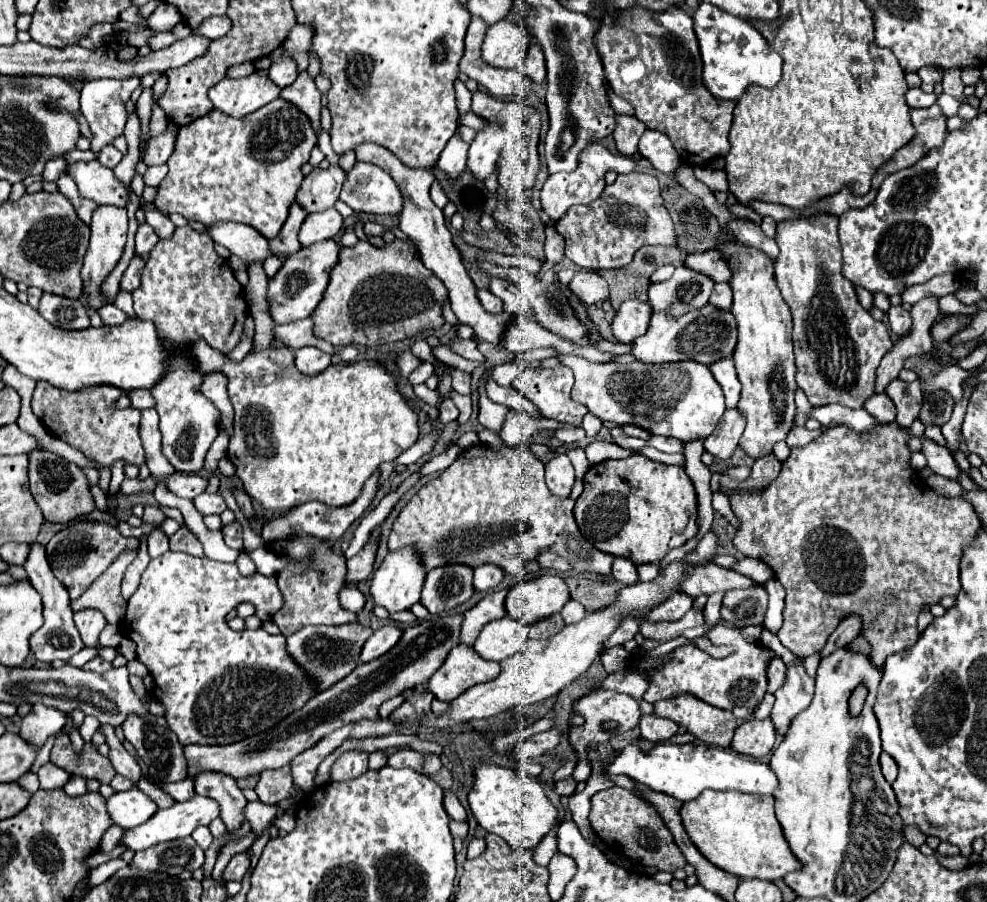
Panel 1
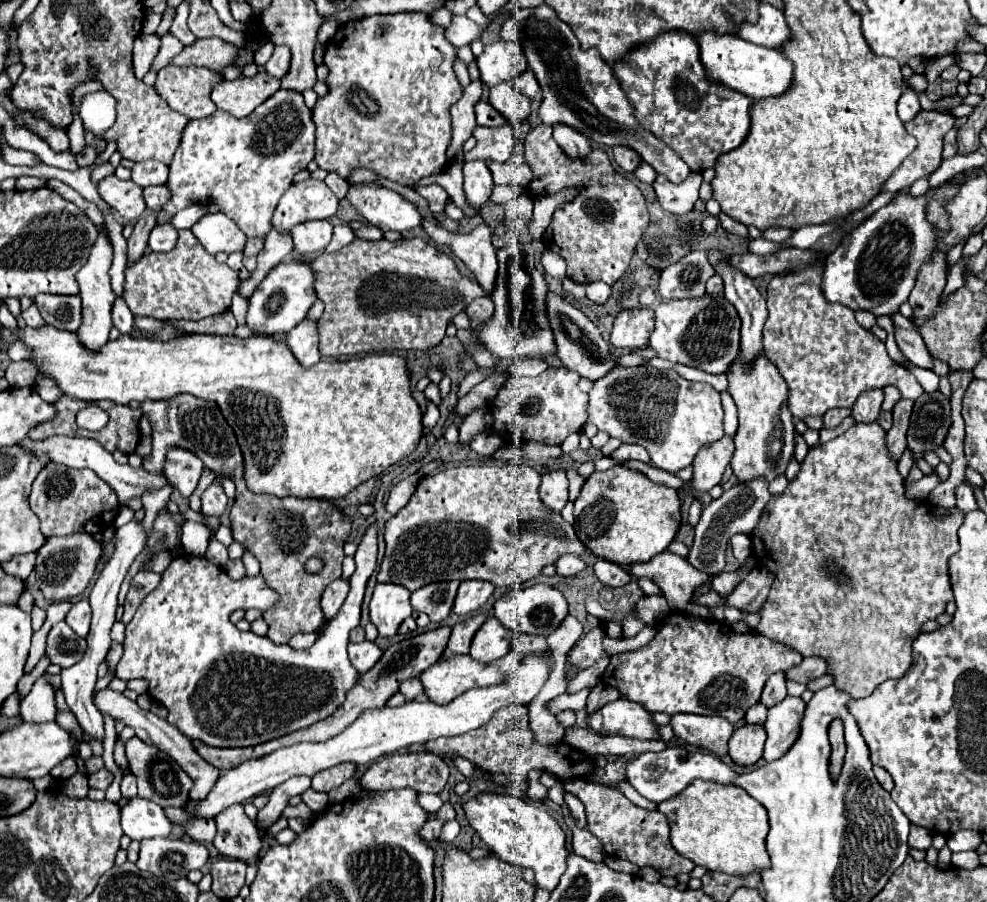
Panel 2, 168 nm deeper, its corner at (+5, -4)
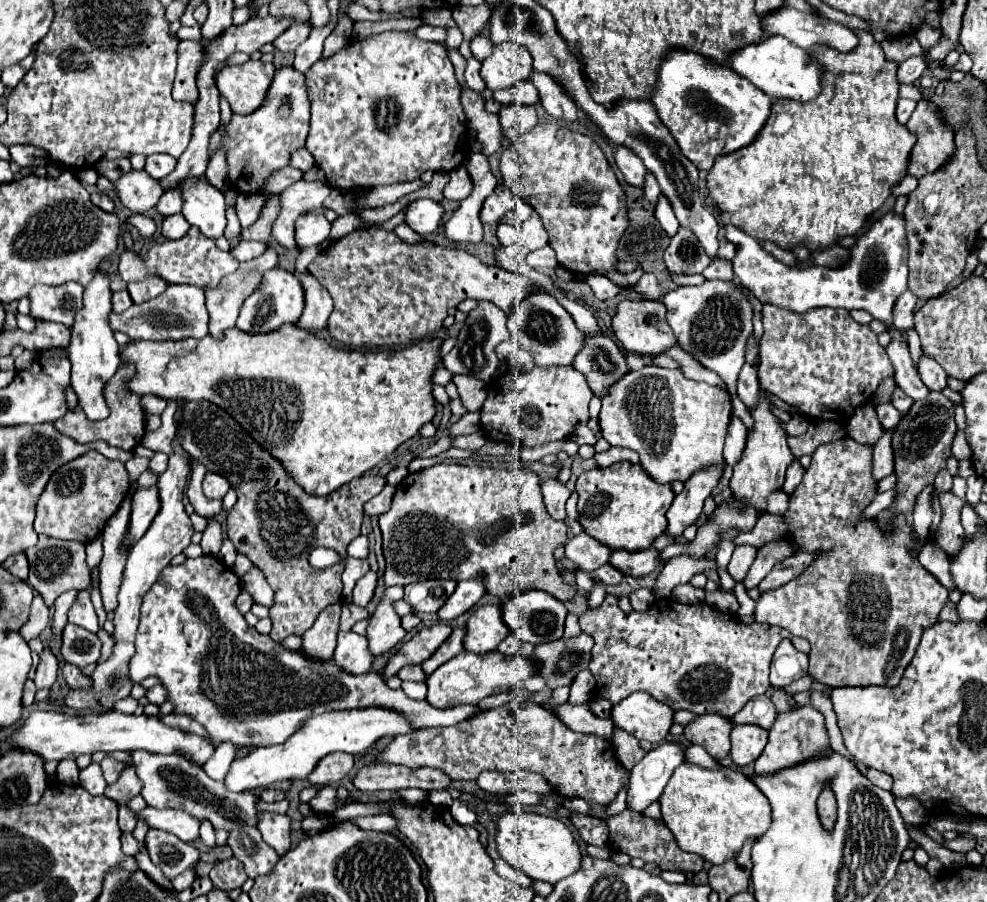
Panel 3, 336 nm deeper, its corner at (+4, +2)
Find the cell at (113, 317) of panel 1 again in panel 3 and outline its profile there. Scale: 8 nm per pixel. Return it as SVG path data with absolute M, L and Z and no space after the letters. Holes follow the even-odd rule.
M122 289L122 291L112 293L112 311L114 311L114 313L126 311L130 305L132 305L132 299L130 299L130 295L128 295L128 289Z

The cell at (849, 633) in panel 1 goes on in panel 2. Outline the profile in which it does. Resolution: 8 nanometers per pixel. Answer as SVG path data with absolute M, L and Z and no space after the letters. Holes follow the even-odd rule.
M805 657L803 663L797 669L789 669L785 675L787 679L795 679L799 683L809 683L813 679L819 679L827 673L827 661L821 657Z

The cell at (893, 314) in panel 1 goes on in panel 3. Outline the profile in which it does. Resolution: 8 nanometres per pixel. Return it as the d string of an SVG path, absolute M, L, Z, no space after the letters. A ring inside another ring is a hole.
M922 357L920 363L918 363L918 371L920 371L920 379L924 381L924 385L930 389L930 391L942 391L946 389L946 373L944 369L934 363L934 359L930 357Z

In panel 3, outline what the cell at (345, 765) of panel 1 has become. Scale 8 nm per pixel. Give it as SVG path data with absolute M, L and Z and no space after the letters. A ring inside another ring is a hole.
M340 753L326 755L316 765L316 771L312 771L312 775L308 775L308 781L318 787L332 785L332 783L344 779L348 775L348 771L352 769L352 765L354 765L352 755L340 755Z

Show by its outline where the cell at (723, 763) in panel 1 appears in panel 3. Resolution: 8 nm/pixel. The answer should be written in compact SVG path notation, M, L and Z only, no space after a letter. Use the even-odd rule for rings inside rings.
M662 743L658 747L654 747L634 769L630 775L630 783L628 783L628 799L626 799L626 807L630 811L644 811L650 803L658 801L658 797L662 795L672 771L684 763L684 749L676 743Z

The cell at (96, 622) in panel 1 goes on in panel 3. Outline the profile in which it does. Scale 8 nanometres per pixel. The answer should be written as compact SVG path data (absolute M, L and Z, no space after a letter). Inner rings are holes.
M84 589L78 593L78 599L74 601L74 605L68 611L68 623L84 627L92 633L98 633L100 625L98 625L98 615L94 611L94 605L90 601L90 589Z

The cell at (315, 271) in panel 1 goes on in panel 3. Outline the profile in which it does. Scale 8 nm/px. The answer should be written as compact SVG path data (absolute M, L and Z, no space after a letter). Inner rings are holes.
M274 267L264 273L258 289L244 301L236 327L244 333L270 333L282 327L284 323L296 323L302 315L302 309L304 309L304 291L300 287L298 277L294 273Z

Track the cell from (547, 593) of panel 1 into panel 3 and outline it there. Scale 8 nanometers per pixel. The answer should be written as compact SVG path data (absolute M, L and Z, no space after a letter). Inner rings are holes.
M526 591L526 593L514 595L512 599L508 599L502 605L502 615L504 615L504 621L508 623L508 627L512 629L512 633L524 643L540 645L540 643L556 641L564 635L566 607L556 597L546 595L544 591Z

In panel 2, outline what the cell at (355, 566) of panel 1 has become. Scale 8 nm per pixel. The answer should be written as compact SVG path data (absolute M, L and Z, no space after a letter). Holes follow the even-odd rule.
M339 577L331 585L327 585L327 589L323 593L323 599L321 599L321 607L323 607L323 613L325 613L327 621L339 611L347 593L349 593L349 579Z

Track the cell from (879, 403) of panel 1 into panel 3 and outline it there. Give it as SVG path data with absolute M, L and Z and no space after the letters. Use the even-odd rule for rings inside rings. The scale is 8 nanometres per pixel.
M890 403L878 405L876 411L878 411L878 419L884 425L884 429L894 429L898 425L898 421L902 419L902 413L894 405L890 405Z

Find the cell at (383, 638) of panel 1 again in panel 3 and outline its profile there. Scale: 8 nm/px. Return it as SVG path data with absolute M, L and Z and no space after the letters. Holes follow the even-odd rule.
M340 631L338 633L338 647L334 651L334 663L348 671L350 675L362 675L372 665L372 655L368 651L366 637L354 631Z

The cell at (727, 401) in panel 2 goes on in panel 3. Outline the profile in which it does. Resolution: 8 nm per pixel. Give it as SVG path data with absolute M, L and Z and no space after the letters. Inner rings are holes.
M732 417L726 435L726 447L724 447L724 461L728 467L734 467L734 463L740 461L740 455L746 445L746 435L748 435L746 425L738 417Z

